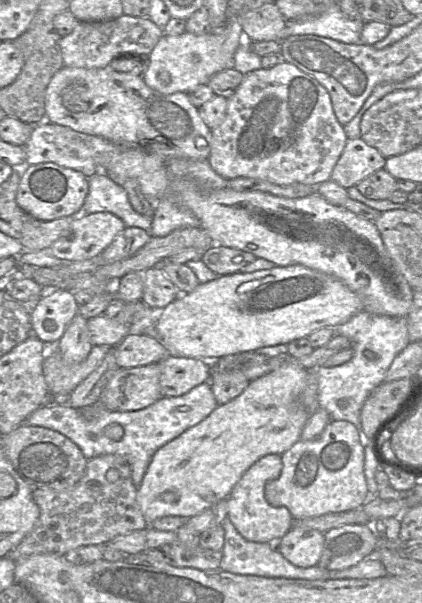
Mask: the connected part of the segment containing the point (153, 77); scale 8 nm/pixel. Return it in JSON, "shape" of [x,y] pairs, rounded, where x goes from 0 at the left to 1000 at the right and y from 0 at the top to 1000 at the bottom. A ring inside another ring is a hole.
{"shape":[[[564,27],[524,48],[479,58],[448,53],[417,60],[386,56],[353,90],[353,108],[336,126],[348,143],[382,156],[443,154],[491,139],[507,123],[547,111],[564,78],[592,70],[578,60]]]}

